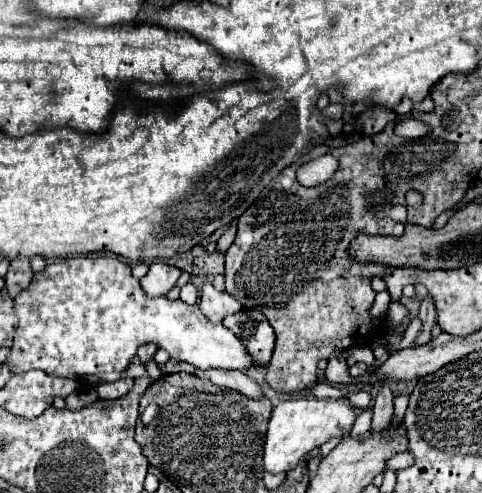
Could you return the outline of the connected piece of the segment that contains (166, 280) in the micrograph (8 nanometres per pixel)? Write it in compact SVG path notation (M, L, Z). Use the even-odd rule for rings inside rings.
M156 261L150 265L148 273L140 279L140 283L142 289L148 293L148 297L158 297L158 295L166 295L176 285L180 275L182 275L180 269Z

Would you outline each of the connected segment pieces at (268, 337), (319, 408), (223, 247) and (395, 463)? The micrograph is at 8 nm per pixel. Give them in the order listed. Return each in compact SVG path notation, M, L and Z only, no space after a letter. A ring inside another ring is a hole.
M242 309L240 313L226 317L222 323L238 339L242 339L242 345L250 351L250 357L256 361L256 365L268 365L274 349L274 331L260 311Z
M286 399L280 401L270 415L266 441L264 441L264 457L262 467L268 473L288 473L298 465L298 461L310 453L312 449L326 443L330 437L346 435L352 429L352 423L356 419L356 411L336 399Z
M232 223L230 229L228 229L220 239L218 239L218 247L216 247L216 249L218 249L220 253L226 253L228 247L234 243L234 237L236 237L236 225Z
M402 451L402 453L396 453L392 459L388 459L386 463L386 469L388 471L400 471L400 469L406 469L414 463L414 457L408 453L408 451Z

